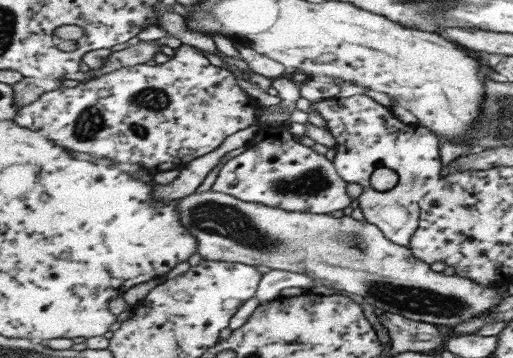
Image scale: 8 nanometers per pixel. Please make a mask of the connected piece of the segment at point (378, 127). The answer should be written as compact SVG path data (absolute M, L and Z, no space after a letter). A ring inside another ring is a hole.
M365 95L328 98L320 103L312 103L311 109L312 112L316 110L326 117L327 130L337 140L337 152L333 158L336 170L344 177L344 181L354 182L362 188L356 202L364 216L364 221L378 227L392 242L398 243L400 246L408 246L410 237L419 223L419 201L440 178L440 170L442 170L440 155L438 155L440 140L428 133L423 126L404 122L404 118L400 118L400 114L396 114L396 110L392 110L392 106L384 106L384 102L376 102L376 98L368 98ZM376 168L388 168L397 174L397 183L394 188L376 192L374 188L368 186L368 176Z

